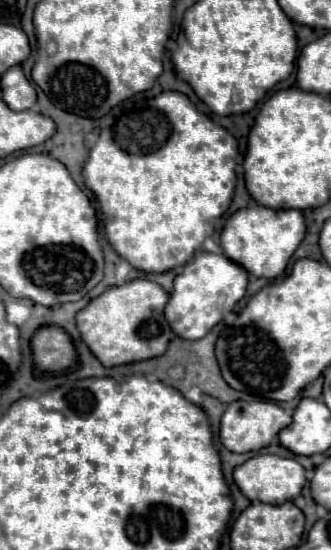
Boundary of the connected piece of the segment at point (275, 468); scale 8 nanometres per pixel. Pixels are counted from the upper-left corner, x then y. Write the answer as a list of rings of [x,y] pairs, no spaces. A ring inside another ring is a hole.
[[[255,455],[233,471],[233,479],[241,493],[251,501],[263,501],[269,505],[281,505],[295,499],[305,483],[305,469],[295,461],[279,455]]]

